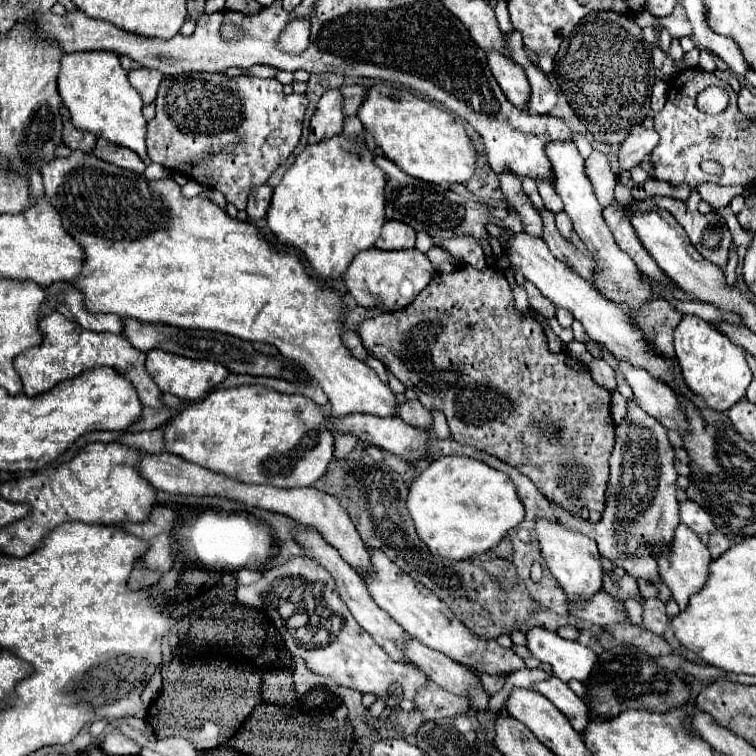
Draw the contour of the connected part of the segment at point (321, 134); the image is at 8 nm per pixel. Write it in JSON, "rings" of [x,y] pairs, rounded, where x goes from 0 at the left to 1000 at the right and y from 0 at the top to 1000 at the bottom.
{"rings":[[[435,119],[425,127],[409,164],[409,190],[419,190],[425,185],[440,183],[451,175],[456,153],[451,151],[451,124],[446,119]]]}

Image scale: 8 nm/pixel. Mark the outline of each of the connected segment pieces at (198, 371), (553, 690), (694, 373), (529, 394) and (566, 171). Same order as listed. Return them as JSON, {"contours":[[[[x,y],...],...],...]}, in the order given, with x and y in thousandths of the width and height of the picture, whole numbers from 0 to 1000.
{"contours":[[[[197,463],[194,466],[194,476],[192,476],[192,487],[194,495],[202,505],[208,505],[213,519],[224,519],[234,526],[247,526],[247,529],[263,529],[271,524],[271,519],[282,511],[287,511],[303,492],[298,489],[298,484],[284,481],[284,479],[266,479],[266,476],[255,476],[255,474],[245,474],[245,471],[234,471],[234,468],[224,468],[218,463]]],[[[729,894],[729,897],[718,899],[718,902],[710,902],[705,910],[710,915],[716,915],[724,926],[729,926],[753,950],[755,960],[763,968],[769,968],[776,960],[779,939],[774,939],[771,926],[758,913],[753,913],[753,907],[747,902]]],[[[909,415],[893,437],[893,468],[909,513],[917,516],[919,524],[927,524],[938,542],[962,545],[985,524],[993,505],[993,489],[985,479],[985,468],[943,429]]],[[[612,349],[610,354],[604,354],[597,362],[575,362],[573,373],[536,410],[530,410],[525,415],[509,415],[509,418],[501,415],[496,421],[480,423],[472,431],[472,442],[480,450],[480,458],[483,458],[485,468],[504,476],[509,481],[509,487],[517,495],[522,495],[541,516],[549,516],[552,524],[554,524],[554,532],[565,542],[583,542],[591,550],[597,577],[607,587],[628,590],[639,598],[681,616],[687,624],[692,624],[713,646],[713,651],[721,659],[747,669],[747,675],[753,675],[753,677],[769,677],[769,672],[798,677],[798,672],[800,672],[800,640],[806,635],[806,606],[808,606],[811,587],[813,587],[811,556],[808,556],[808,521],[803,521],[787,505],[782,505],[779,489],[766,476],[755,474],[750,466],[742,466],[742,468],[726,466],[724,444],[721,444],[718,431],[702,415],[687,415],[681,410],[676,378],[673,378],[673,373],[671,373],[671,368],[663,357],[655,357],[655,354],[628,357],[626,352]]],[[[731,185],[721,193],[721,201],[724,201],[724,209],[731,222],[734,254],[745,265],[747,280],[753,283],[761,307],[766,310],[766,315],[774,320],[774,325],[784,336],[787,354],[790,354],[790,362],[787,362],[790,381],[798,384],[800,392],[808,394],[811,399],[821,399],[832,407],[843,407],[843,405],[853,402],[856,397],[866,394],[858,376],[851,373],[848,360],[843,357],[840,347],[824,331],[819,331],[819,325],[811,320],[811,312],[806,310],[806,302],[798,291],[798,272],[792,270],[792,265],[784,254],[784,246],[774,228],[774,212],[766,204],[761,188],[758,185]]]]}

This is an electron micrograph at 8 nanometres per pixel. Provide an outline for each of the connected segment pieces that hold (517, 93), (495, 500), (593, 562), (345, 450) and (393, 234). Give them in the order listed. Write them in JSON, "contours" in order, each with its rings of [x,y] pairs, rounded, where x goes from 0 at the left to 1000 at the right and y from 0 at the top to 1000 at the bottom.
{"contours":[[[[649,66],[644,71],[644,85],[647,85],[657,111],[663,114],[665,124],[671,127],[671,132],[679,140],[692,146],[700,132],[700,122],[702,122],[692,90],[687,85],[681,85],[676,77],[671,77],[665,69],[657,69],[657,66]]],[[[589,603],[573,608],[544,638],[538,675],[549,690],[552,709],[562,717],[567,730],[604,743],[652,728],[694,683],[694,672],[679,638],[665,624],[618,603]]],[[[718,683],[708,688],[705,709],[710,714],[710,722],[716,728],[716,735],[724,746],[724,751],[737,765],[737,770],[745,775],[750,794],[758,796],[761,791],[782,791],[787,783],[795,780],[795,775],[798,775],[795,735],[782,712],[776,712],[774,706],[769,706],[763,701],[745,696],[742,690],[729,690],[726,685],[718,685]]],[[[446,577],[443,579],[443,603],[456,606],[467,595],[470,587],[472,587],[472,582],[467,577]]],[[[520,291],[509,294],[507,307],[496,320],[496,328],[501,331],[530,331],[546,325],[549,325],[549,304],[541,304],[541,299]]]]}

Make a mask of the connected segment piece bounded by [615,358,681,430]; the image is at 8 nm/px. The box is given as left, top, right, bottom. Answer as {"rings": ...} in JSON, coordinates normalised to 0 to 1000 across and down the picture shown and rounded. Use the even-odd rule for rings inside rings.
{"rings":[[[816,476],[816,489],[827,497],[827,505],[835,511],[845,537],[864,553],[869,553],[882,569],[896,569],[896,558],[901,558],[901,548],[896,548],[896,526],[888,513],[864,500],[856,489],[837,484],[832,479]]]}

